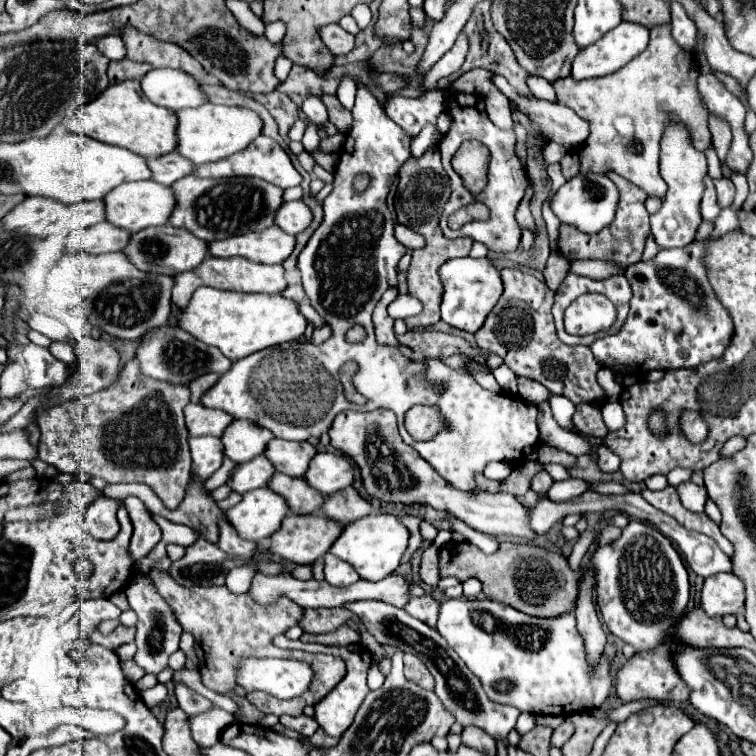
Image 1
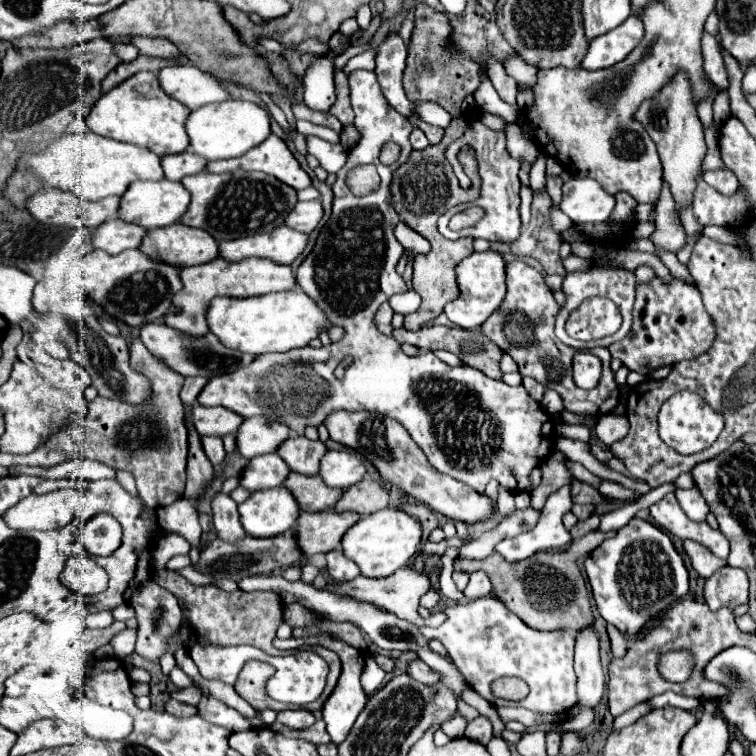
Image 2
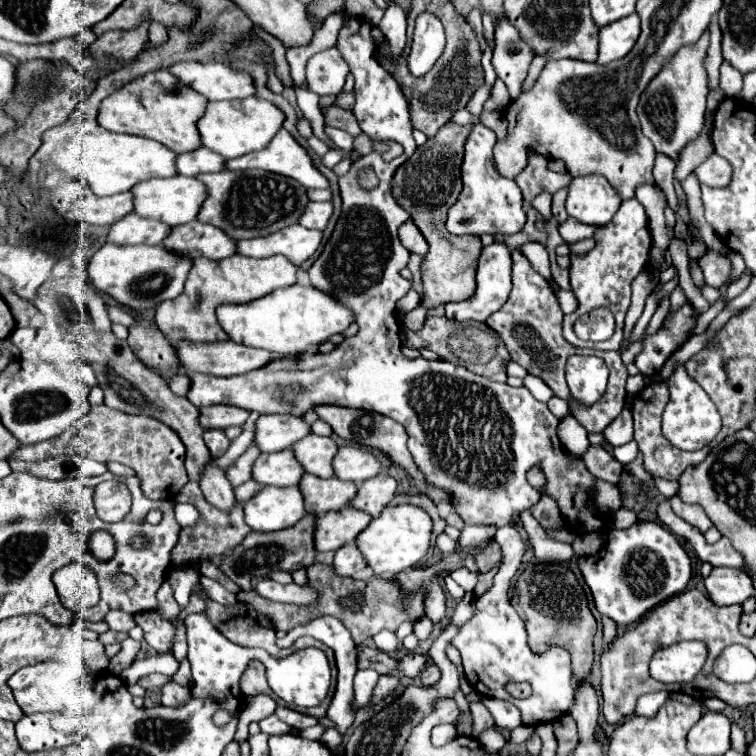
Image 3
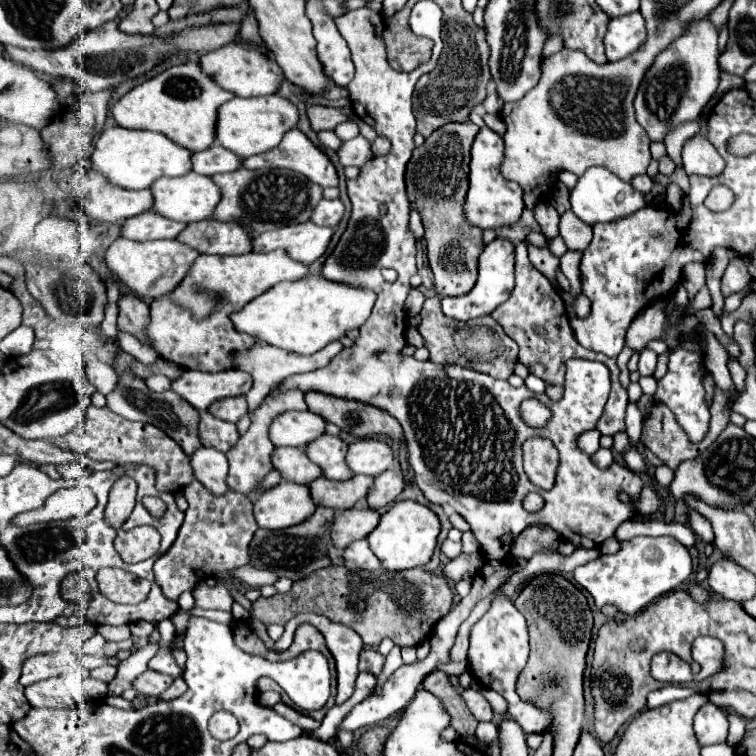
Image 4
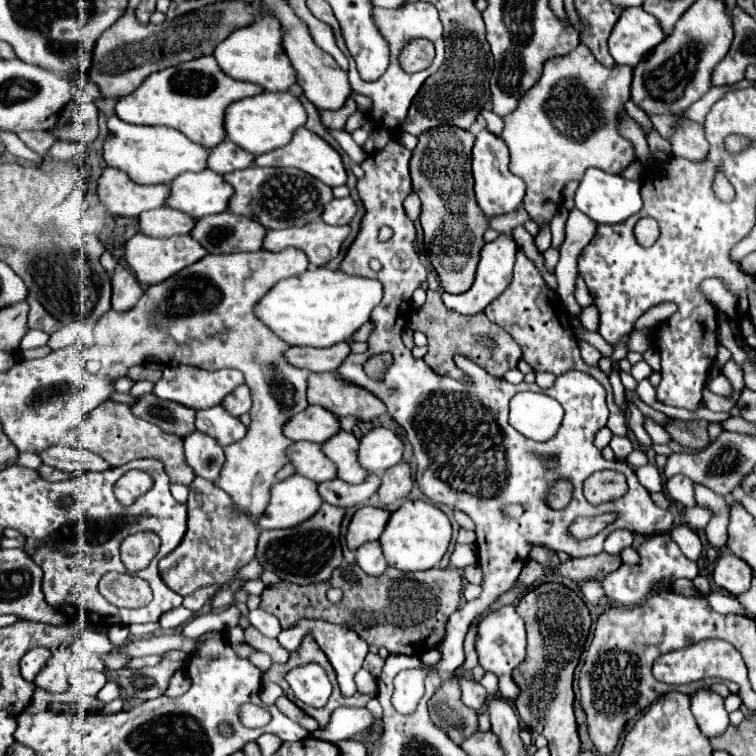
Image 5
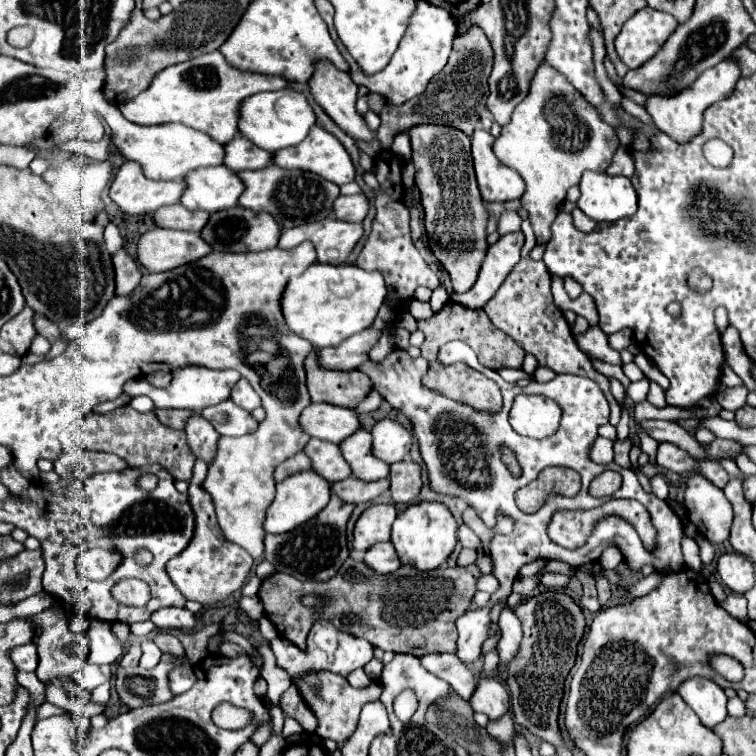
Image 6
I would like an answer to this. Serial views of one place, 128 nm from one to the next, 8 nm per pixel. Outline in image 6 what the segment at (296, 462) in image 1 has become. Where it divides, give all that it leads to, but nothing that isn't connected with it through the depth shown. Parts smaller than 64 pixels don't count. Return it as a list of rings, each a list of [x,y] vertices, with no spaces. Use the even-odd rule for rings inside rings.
[[[368,430],[352,434],[340,444],[340,448],[348,464],[352,464],[352,472],[356,478],[368,482],[388,478],[390,466],[372,454],[372,436]]]

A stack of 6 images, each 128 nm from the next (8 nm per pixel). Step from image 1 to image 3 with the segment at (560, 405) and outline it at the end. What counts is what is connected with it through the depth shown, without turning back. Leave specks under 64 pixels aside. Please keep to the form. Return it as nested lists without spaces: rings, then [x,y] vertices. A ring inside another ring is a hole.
[[[526,376],[524,378],[524,386],[532,392],[532,396],[536,398],[536,400],[542,400],[542,402],[548,402],[550,398],[552,398],[552,390],[546,386],[546,382],[542,382],[540,378],[536,378],[536,376]]]

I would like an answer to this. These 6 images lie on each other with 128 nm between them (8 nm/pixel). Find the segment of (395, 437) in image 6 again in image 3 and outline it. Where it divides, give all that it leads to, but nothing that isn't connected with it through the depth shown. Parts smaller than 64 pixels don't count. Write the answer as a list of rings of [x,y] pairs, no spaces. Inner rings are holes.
[[[361,444],[340,447],[336,460],[336,478],[362,484],[368,478],[374,478],[380,472],[380,462],[370,448]]]

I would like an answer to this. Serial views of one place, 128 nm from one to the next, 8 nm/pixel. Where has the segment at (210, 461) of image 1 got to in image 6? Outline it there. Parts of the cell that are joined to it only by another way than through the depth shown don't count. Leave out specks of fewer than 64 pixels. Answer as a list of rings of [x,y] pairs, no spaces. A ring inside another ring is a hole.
[[[224,400],[222,404],[204,408],[202,416],[222,436],[244,436],[258,428],[258,422],[254,420],[252,412],[236,406],[232,400]]]

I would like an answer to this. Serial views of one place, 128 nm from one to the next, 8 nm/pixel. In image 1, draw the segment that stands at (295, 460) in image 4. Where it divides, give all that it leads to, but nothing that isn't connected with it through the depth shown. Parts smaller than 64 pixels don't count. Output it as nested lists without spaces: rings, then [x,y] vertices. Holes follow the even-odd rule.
[[[256,456],[250,462],[238,464],[232,470],[228,486],[232,490],[236,490],[238,494],[244,494],[244,492],[250,492],[254,488],[266,486],[274,472],[276,472],[276,468],[274,468],[274,464],[266,456]]]

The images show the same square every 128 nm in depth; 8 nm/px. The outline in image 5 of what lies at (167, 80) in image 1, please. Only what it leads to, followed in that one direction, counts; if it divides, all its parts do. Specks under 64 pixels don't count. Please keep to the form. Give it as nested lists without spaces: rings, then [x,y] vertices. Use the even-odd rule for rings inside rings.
[[[266,14],[260,20],[232,32],[224,42],[218,44],[214,56],[228,76],[260,84],[266,88],[266,92],[284,92],[294,84],[294,68],[282,48],[282,24],[274,14]]]

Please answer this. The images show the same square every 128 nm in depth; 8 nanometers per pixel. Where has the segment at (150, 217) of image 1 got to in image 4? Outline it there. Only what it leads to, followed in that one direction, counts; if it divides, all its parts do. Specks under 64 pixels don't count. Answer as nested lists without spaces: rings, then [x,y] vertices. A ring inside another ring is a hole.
[[[196,172],[176,178],[160,177],[152,184],[152,192],[156,192],[156,212],[186,224],[210,218],[220,202],[220,188],[208,176]]]

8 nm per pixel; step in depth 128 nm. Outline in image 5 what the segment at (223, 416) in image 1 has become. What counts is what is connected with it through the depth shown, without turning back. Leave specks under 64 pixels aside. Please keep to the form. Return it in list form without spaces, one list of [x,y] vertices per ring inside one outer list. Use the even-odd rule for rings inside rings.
[[[240,384],[238,388],[234,388],[222,402],[224,408],[228,408],[228,412],[232,412],[234,416],[240,416],[244,412],[250,412],[252,408],[252,398],[250,398],[250,390],[246,384]]]

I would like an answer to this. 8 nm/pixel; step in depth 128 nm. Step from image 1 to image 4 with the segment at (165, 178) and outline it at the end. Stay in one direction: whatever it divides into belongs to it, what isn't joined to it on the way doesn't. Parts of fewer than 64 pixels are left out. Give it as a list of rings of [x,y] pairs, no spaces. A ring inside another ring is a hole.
[[[214,142],[208,150],[196,152],[192,156],[192,164],[194,164],[192,170],[204,176],[212,176],[212,174],[222,174],[222,172],[234,172],[242,166],[240,162],[242,162],[240,156],[222,148],[220,142]]]

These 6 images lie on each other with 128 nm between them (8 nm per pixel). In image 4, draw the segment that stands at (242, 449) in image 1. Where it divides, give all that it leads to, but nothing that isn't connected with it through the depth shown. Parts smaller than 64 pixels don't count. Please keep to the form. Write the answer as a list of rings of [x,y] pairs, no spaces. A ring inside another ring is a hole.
[[[310,410],[284,412],[270,426],[270,440],[274,446],[308,446],[312,440],[322,436],[326,420]]]

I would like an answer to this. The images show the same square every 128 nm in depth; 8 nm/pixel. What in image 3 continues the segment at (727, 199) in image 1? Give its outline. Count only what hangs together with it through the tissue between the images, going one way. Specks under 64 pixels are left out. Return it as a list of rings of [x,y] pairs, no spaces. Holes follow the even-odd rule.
[[[712,152],[700,166],[694,168],[694,174],[702,184],[726,186],[728,180],[732,178],[732,166],[728,164],[728,160],[724,160],[716,152]]]

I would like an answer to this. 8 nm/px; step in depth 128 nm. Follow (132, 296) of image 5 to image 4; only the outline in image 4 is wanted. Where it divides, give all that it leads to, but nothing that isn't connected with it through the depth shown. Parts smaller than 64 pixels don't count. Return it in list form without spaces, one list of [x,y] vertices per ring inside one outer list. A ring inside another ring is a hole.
[[[122,292],[118,298],[118,328],[144,340],[144,328],[148,326],[148,304],[132,292]]]

